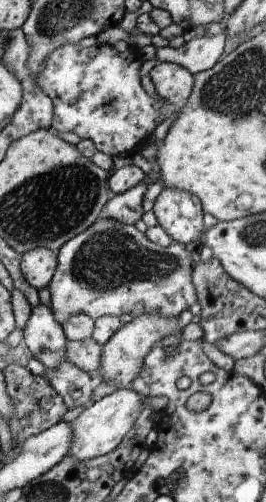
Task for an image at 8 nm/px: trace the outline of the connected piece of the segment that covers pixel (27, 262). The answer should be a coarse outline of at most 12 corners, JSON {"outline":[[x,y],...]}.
{"outline":[[37,247],[22,254],[25,281],[39,290],[55,275],[58,254]]}

